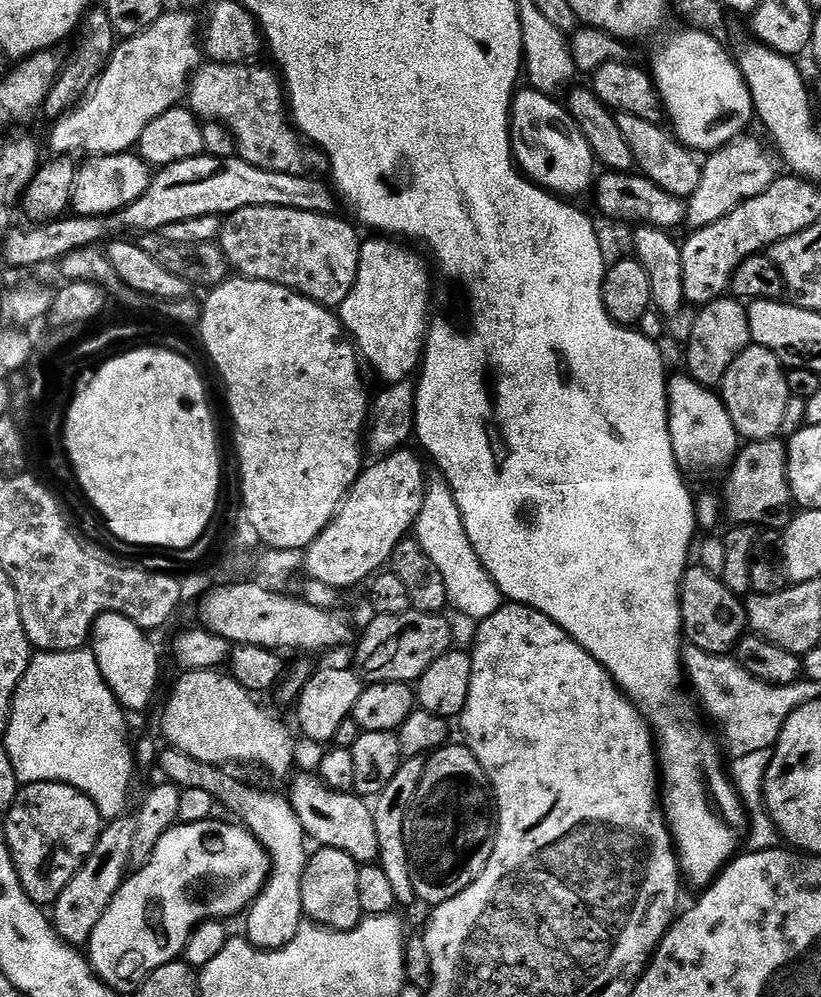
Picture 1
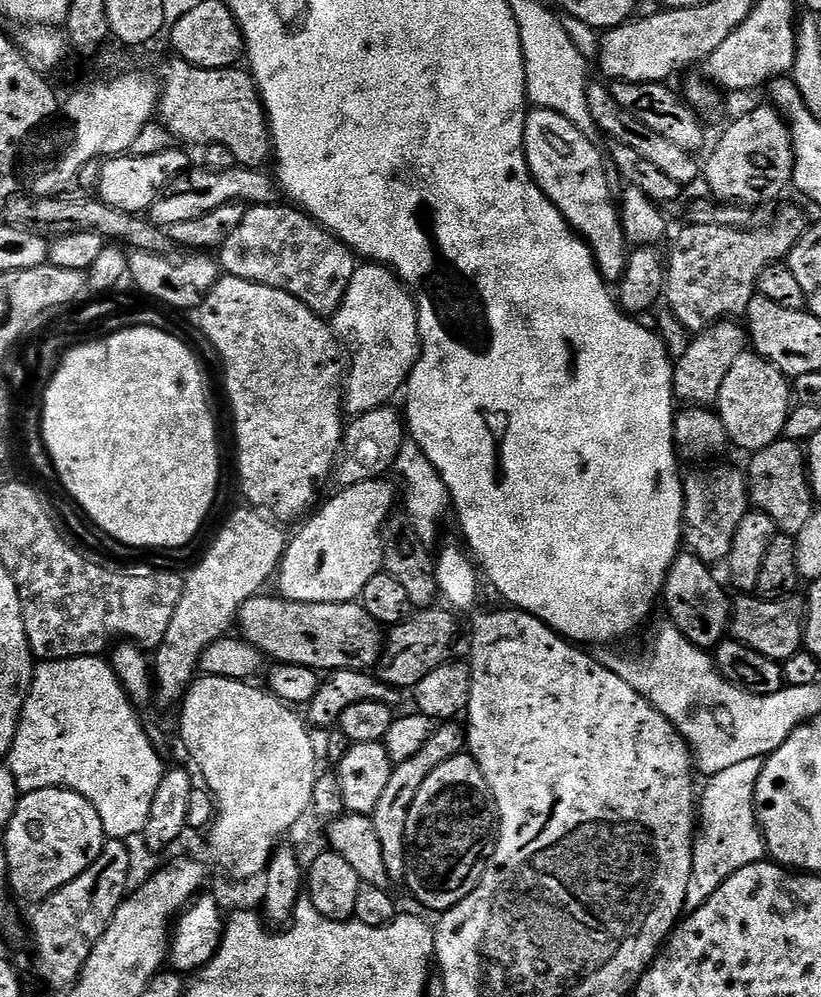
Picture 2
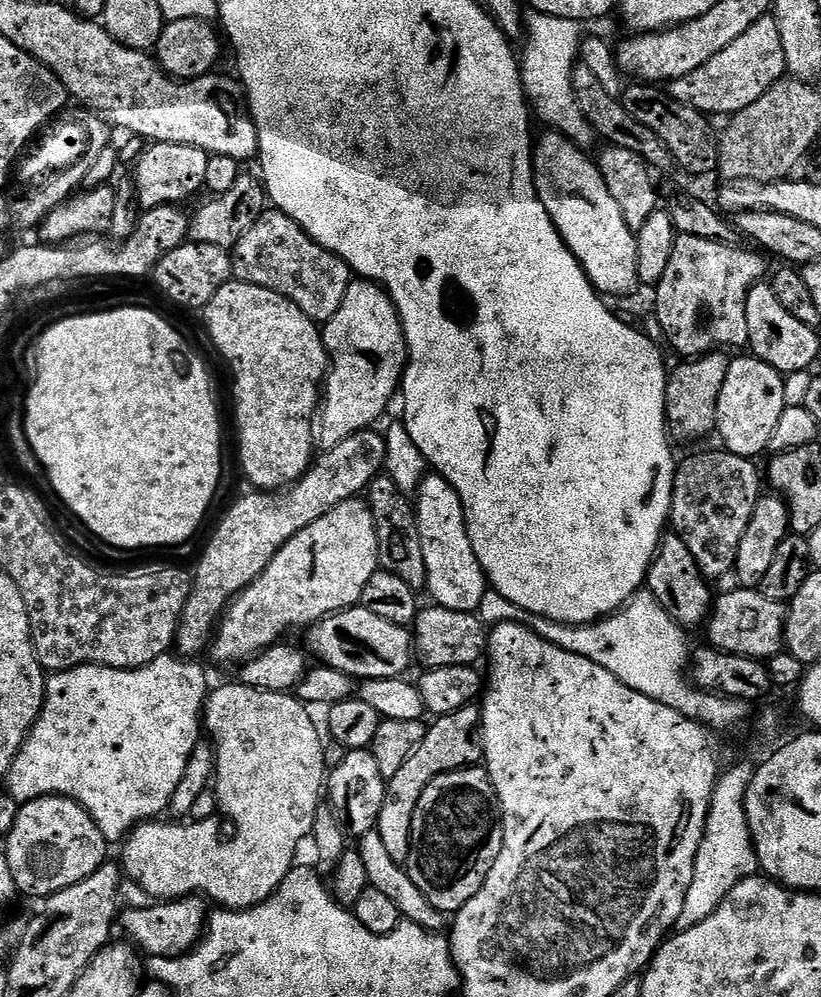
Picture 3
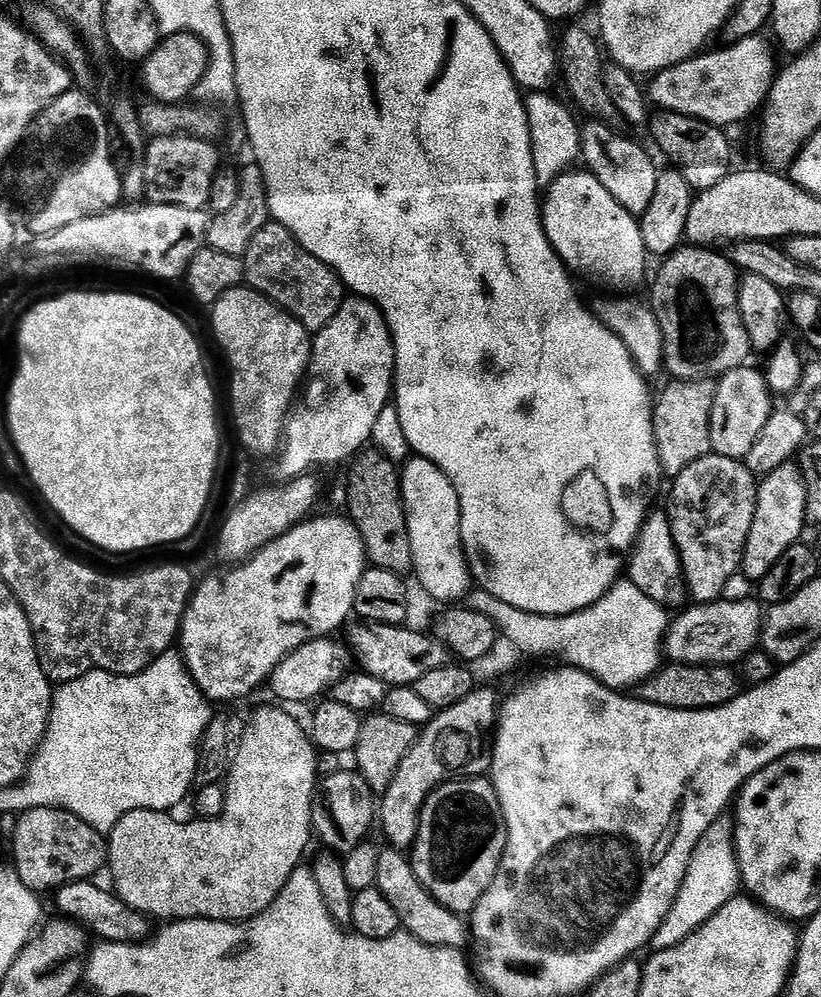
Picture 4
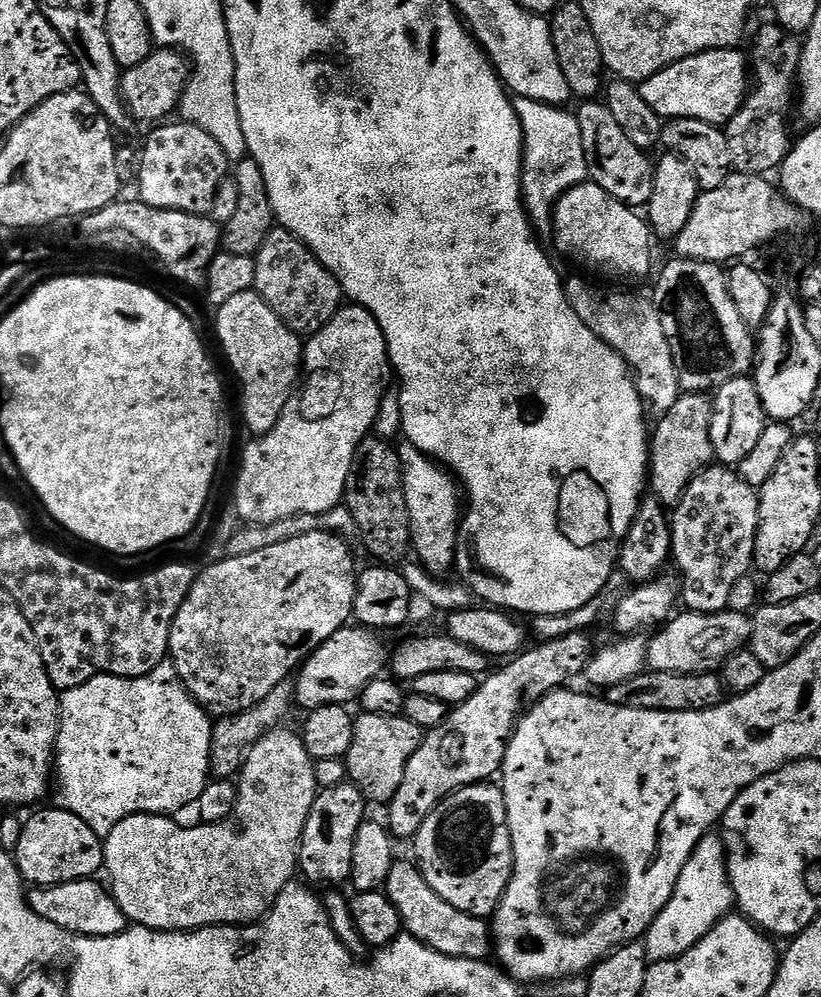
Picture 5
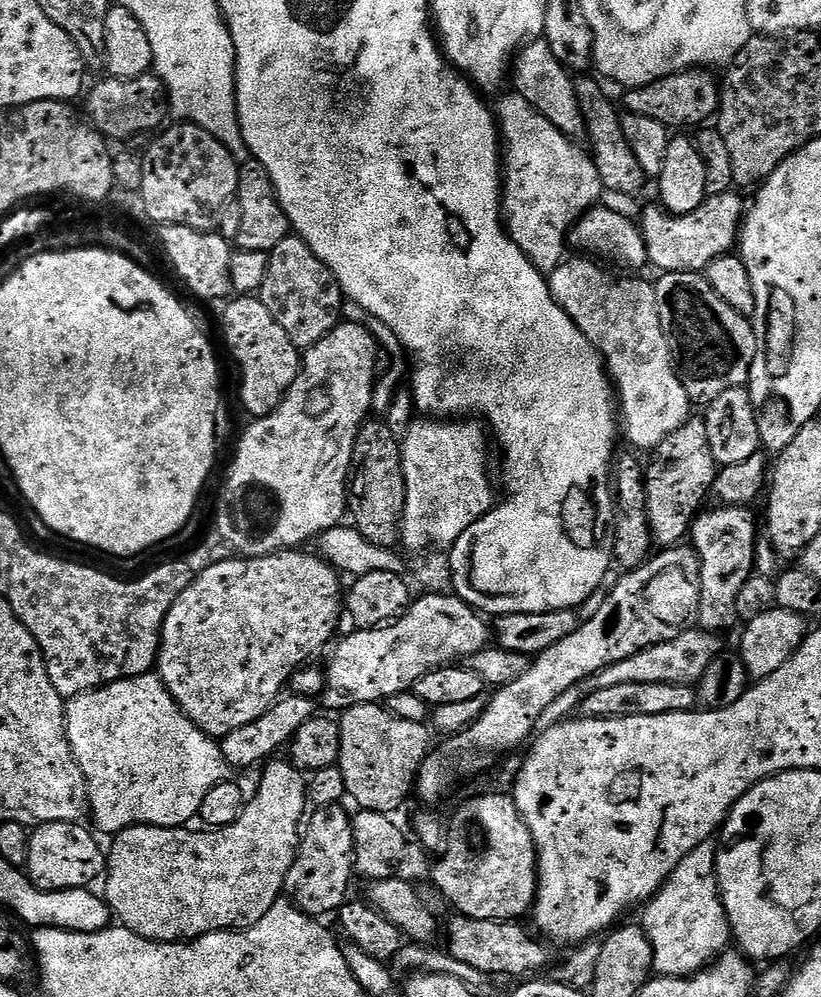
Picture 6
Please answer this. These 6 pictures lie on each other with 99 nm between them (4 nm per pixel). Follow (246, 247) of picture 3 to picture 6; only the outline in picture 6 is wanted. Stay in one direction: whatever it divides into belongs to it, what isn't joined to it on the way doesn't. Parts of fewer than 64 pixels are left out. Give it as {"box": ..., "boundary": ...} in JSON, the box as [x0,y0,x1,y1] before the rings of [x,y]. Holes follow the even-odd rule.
{"box":[258,234,346,350],"boundary":[[[295,234],[282,238],[282,242],[278,242],[278,246],[268,253],[266,279],[262,281],[258,299],[266,310],[270,310],[270,314],[274,314],[274,322],[286,330],[286,338],[290,338],[294,347],[301,350],[314,347],[341,323],[342,309],[346,303],[326,262],[322,262],[318,254],[306,246],[304,239]]]}

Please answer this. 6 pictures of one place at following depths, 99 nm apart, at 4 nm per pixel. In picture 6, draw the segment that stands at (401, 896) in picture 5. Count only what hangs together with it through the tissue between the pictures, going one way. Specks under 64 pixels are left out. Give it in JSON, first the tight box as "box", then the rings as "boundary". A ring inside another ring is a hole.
{"box":[446,914,549,978],"boundary":[[[459,914],[453,915],[453,917],[453,920],[449,924],[447,921],[446,924],[446,932],[448,928],[446,951],[448,955],[453,956],[466,966],[478,970],[486,978],[492,978],[492,976],[520,976],[516,978],[524,978],[529,974],[543,973],[540,971],[544,967],[546,967],[545,969],[549,967],[549,945],[543,939],[533,935],[531,931],[528,933],[523,928],[523,923],[503,920],[475,920]]]}

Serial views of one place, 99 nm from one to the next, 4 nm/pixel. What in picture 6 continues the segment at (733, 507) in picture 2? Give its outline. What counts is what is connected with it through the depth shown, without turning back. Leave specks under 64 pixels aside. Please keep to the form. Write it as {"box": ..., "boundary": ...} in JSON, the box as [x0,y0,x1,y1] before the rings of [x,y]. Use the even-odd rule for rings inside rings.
{"box":[690,507,758,634],"boundary":[[[715,507],[701,511],[690,529],[690,547],[700,560],[700,597],[694,620],[705,632],[724,634],[727,628],[737,627],[738,594],[754,574],[758,533],[747,507]]]}

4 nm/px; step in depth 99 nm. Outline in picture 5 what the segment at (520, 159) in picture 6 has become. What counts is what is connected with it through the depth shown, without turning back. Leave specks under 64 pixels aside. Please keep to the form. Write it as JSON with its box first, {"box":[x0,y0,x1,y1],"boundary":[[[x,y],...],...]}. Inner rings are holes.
{"box":[512,96,589,234],"boundary":[[[521,96],[515,97],[512,105],[518,114],[518,122],[524,135],[524,165],[520,171],[520,193],[524,195],[524,209],[528,211],[533,229],[537,233],[548,234],[552,232],[552,214],[562,194],[589,179],[586,150],[582,150],[582,130],[578,130],[578,118],[571,111],[567,112],[567,107],[534,102],[534,98]]]}

